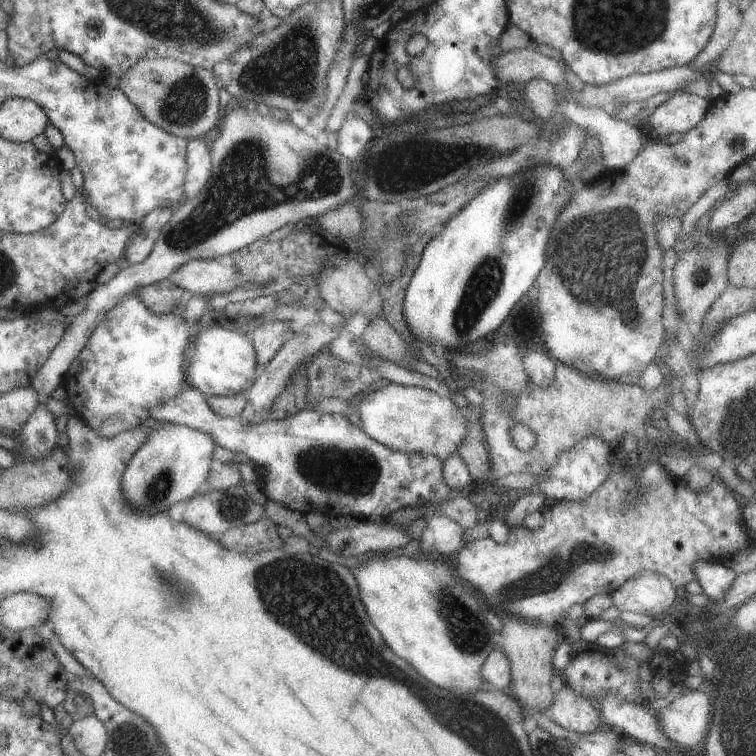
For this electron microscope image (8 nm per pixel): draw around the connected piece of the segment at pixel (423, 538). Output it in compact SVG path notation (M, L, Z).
M429 514L424 518L427 526L417 542L421 544L421 548L425 552L435 552L435 554L451 554L453 552L453 556L456 556L459 550L467 544L462 537L465 530L451 522L449 518L439 516L439 514Z

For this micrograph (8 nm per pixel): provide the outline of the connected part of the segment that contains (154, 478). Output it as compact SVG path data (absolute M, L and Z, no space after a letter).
M164 422L150 428L145 442L133 453L121 474L123 500L143 516L151 516L191 498L203 487L209 470L215 464L211 460L214 445L209 434L180 424Z

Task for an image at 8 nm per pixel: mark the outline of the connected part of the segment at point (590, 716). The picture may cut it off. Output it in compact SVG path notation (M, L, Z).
M562 686L554 693L546 715L557 726L580 735L601 727L600 712L594 704L567 690L567 686Z

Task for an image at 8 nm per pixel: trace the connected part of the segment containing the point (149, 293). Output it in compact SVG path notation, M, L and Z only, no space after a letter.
M170 278L161 282L154 282L147 286L141 286L134 294L151 311L151 314L167 314L171 308L175 308L181 302L183 289L175 286Z

